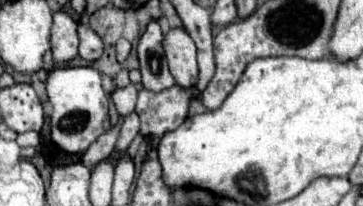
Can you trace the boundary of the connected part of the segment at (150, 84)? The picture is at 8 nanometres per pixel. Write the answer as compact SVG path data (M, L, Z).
M158 20L148 22L144 34L138 40L142 84L146 90L152 90L152 92L160 92L160 90L166 90L176 84L168 70L166 58L164 58L162 40L164 40L164 36L162 36Z

